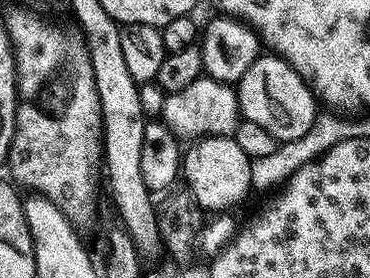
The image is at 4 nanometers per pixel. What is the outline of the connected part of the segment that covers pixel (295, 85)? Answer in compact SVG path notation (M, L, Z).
M267 52L256 58L237 83L239 113L246 121L265 128L280 143L297 140L304 136L315 122L317 98L309 83L295 71L295 67L282 58Z

